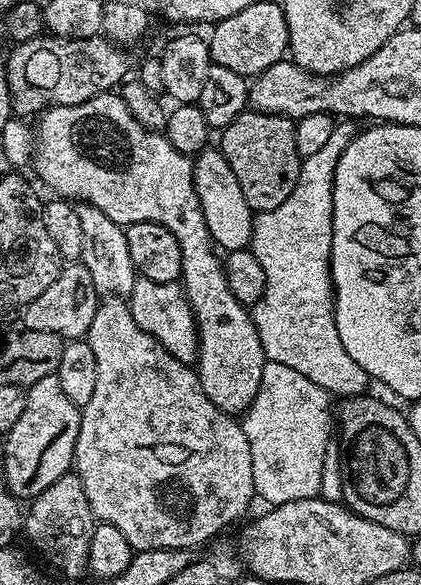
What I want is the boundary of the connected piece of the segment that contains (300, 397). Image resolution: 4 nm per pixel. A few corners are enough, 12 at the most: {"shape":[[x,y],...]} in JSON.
{"shape":[[265,361],[242,415],[252,488],[320,493],[330,395]]}

